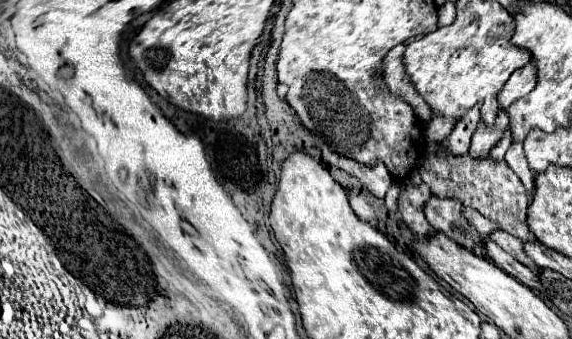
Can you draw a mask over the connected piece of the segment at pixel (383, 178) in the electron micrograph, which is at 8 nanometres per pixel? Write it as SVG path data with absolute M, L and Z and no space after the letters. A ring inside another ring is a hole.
M325 145L321 147L321 151L323 151L323 161L327 161L329 165L335 165L339 169L343 169L345 173L349 173L353 177L357 177L379 199L383 199L385 193L387 193L387 189L393 185L393 177L389 175L389 171L381 163L375 165L375 167L371 167L371 169L367 169L365 165L361 165L361 163L357 163L353 159L347 159L347 157L341 157L341 155L333 153Z

